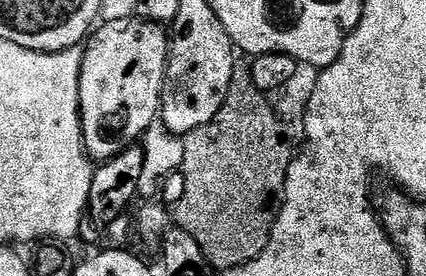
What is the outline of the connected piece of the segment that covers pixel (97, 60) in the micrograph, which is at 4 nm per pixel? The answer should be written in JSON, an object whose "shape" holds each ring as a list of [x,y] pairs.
{"shape":[[[135,19],[120,24],[103,23],[90,34],[83,49],[79,76],[79,125],[83,129],[83,147],[89,158],[99,163],[110,160],[124,149],[134,146],[148,127],[157,121],[161,79],[167,74],[168,40],[168,34],[158,24],[140,23]]]}

